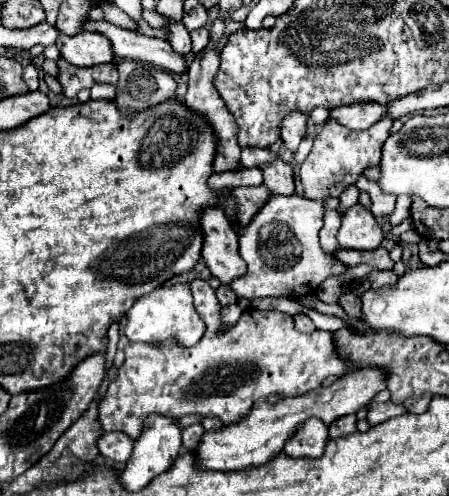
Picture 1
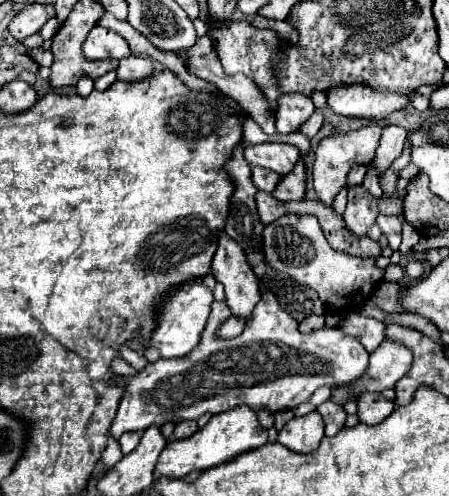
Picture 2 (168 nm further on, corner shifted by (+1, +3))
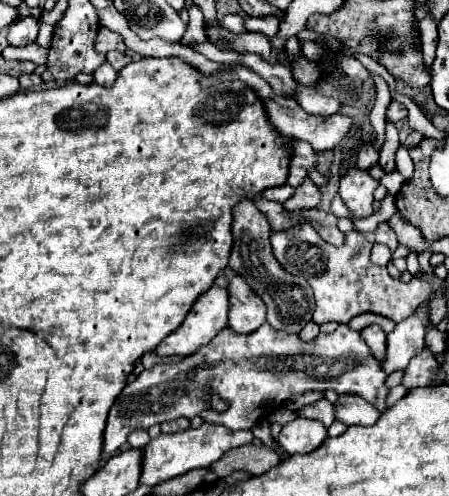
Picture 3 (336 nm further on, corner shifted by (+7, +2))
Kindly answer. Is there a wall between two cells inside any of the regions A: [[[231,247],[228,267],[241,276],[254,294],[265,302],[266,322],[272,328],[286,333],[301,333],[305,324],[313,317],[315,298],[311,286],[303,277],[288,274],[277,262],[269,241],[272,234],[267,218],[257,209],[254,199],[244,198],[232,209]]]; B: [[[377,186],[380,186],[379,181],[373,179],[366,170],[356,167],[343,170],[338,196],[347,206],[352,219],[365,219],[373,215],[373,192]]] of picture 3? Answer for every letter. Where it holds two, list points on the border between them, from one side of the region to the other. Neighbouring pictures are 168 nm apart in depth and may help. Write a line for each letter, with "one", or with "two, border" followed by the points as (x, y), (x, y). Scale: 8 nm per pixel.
A: one
B: one

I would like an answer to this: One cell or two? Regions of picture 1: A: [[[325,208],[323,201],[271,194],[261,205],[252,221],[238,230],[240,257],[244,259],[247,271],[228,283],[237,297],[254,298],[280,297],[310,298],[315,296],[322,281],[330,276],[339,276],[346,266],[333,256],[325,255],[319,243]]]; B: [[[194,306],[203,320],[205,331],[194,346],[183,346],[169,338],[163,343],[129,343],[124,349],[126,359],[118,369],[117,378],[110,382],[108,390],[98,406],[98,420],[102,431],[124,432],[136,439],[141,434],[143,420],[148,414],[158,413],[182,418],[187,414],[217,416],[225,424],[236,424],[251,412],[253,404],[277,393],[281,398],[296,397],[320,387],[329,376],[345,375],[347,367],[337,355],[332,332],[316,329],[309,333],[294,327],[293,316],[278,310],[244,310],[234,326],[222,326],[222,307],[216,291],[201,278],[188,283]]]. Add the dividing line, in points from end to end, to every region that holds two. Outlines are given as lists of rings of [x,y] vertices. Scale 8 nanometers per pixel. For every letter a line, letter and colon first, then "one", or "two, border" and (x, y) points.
A: one
B: one

